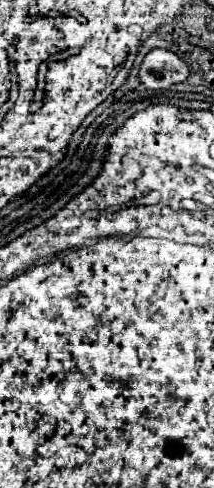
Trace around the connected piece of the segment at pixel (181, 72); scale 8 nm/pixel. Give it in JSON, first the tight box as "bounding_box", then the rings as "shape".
{"bounding_box":[139,48,189,90],"shape":[[[153,48],[141,62],[139,80],[149,90],[167,90],[171,84],[183,82],[189,76],[187,64],[173,52]]]}

